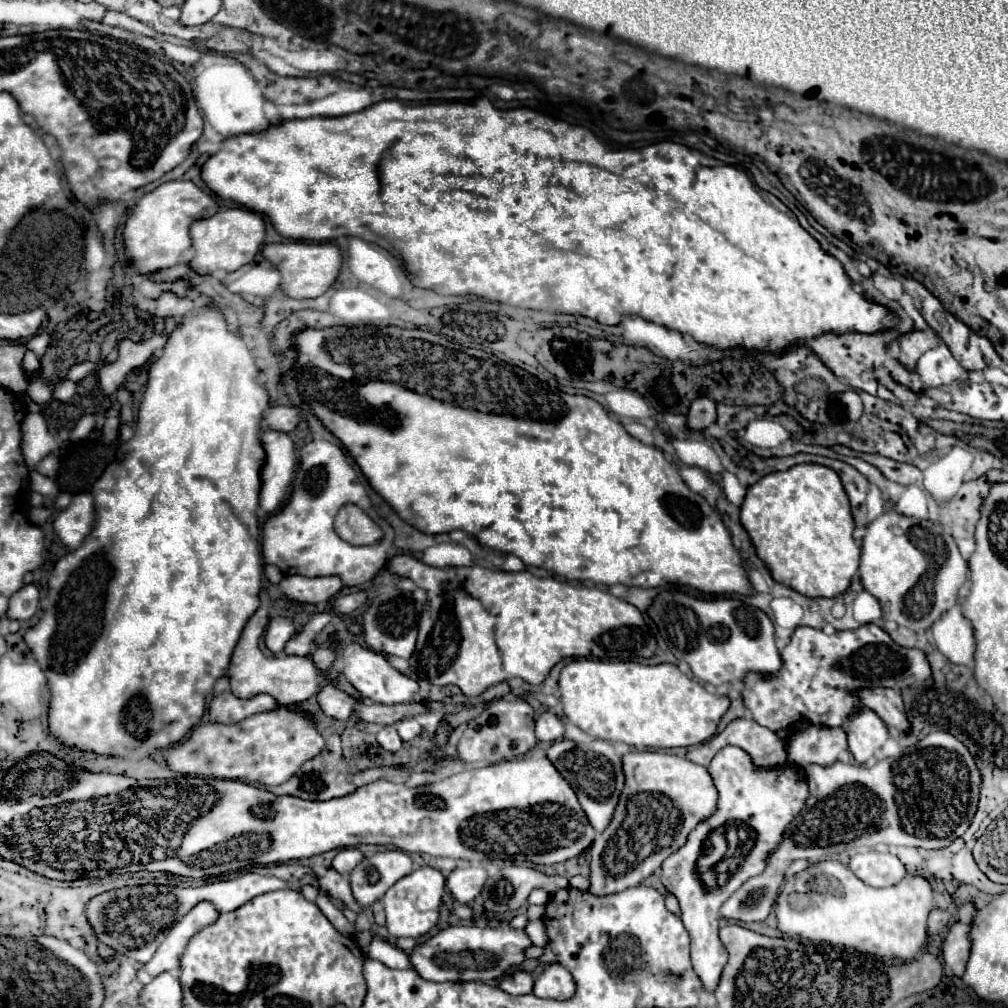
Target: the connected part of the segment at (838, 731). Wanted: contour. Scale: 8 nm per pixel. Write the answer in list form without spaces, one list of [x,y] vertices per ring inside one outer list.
[[[812,725],[808,727],[808,731],[800,731],[800,735],[792,735],[792,731],[782,729],[784,735],[788,735],[788,761],[796,763],[798,769],[804,769],[808,763],[834,763],[840,755],[840,751],[844,751],[846,745],[846,731],[842,727],[820,727],[820,725]]]

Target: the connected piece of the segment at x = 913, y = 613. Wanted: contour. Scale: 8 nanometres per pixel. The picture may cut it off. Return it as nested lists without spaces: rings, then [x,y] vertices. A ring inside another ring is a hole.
[[[892,509],[866,525],[860,577],[864,589],[880,599],[886,621],[924,631],[956,603],[958,589],[968,577],[968,565],[940,523],[906,517]]]

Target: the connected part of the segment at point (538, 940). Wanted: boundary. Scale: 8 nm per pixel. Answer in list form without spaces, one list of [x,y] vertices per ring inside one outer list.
[[[542,919],[531,921],[525,928],[532,943],[543,948],[548,942],[544,922]]]

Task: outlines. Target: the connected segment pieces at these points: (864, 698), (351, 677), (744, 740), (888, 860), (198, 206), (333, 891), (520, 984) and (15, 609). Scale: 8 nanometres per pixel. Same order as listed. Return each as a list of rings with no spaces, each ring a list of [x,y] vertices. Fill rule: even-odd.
[[[872,689],[872,691],[860,691],[860,701],[872,709],[890,729],[894,729],[900,735],[910,733],[910,721],[904,709],[904,701],[900,693],[892,689]]]
[[[350,643],[348,647],[344,647],[342,661],[344,661],[344,677],[360,691],[362,697],[372,699],[374,703],[382,703],[382,705],[408,703],[418,693],[418,683],[414,679],[410,679],[410,677],[402,675],[400,671],[396,671],[384,659],[384,655],[380,655],[376,651],[370,651],[370,649],[364,649],[358,643]]]
[[[740,717],[740,719],[734,719],[732,723],[726,725],[726,729],[718,735],[714,735],[712,739],[708,739],[706,743],[690,749],[686,753],[686,759],[690,759],[692,763],[698,763],[698,765],[708,765],[710,759],[726,745],[738,745],[740,749],[748,751],[752,755],[752,759],[756,759],[756,765],[760,767],[780,767],[786,763],[786,741],[772,729],[768,727],[762,727],[758,725],[754,719],[746,719],[746,717]]]
[[[878,851],[854,855],[848,867],[860,881],[864,881],[870,887],[890,887],[906,875],[906,869],[896,855]]]
[[[186,179],[166,181],[158,189],[146,193],[124,225],[124,245],[130,251],[132,269],[138,273],[152,273],[176,265],[182,251],[192,245],[188,233],[190,225],[198,219],[212,217],[216,211],[216,199],[210,193],[202,191],[196,183]]]
[[[328,869],[324,875],[318,875],[318,883],[320,883],[320,889],[328,891],[332,897],[344,901],[352,911],[360,913],[360,905],[356,903],[356,899],[352,897],[352,891],[350,891],[350,885],[346,881],[344,875],[340,875],[338,871],[334,869]]]
[[[516,971],[500,981],[500,989],[510,993],[510,995],[528,995],[532,993],[534,981],[526,971]]]
[[[24,585],[16,595],[12,595],[12,603],[8,607],[8,619],[26,621],[32,619],[38,611],[38,589],[36,585]]]

